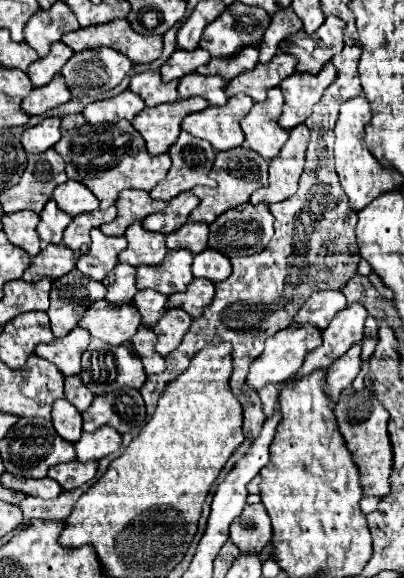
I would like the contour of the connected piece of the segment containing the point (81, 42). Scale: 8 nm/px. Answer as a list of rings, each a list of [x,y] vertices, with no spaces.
[[[114,20],[94,28],[78,28],[76,32],[62,36],[62,42],[70,46],[72,52],[110,46],[134,60],[134,64],[150,64],[162,54],[162,36],[142,36],[132,30],[128,20]]]

